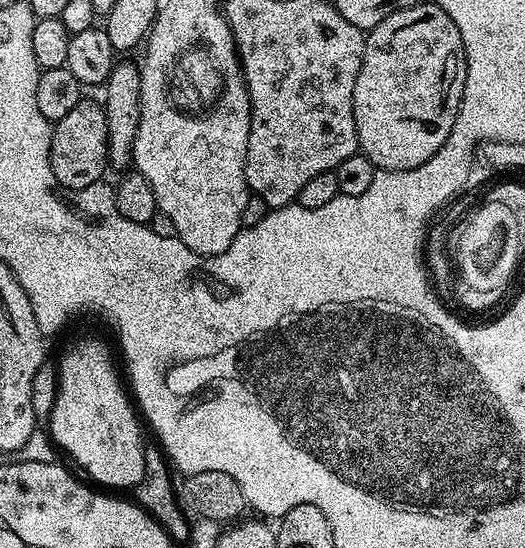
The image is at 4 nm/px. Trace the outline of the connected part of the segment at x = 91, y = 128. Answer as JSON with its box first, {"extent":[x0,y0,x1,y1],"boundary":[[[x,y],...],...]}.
{"extent":[50,100,108,192],"boundary":[[[81,100],[52,127],[50,168],[56,177],[56,184],[65,191],[75,192],[101,181],[105,177],[107,160],[108,129],[103,105],[99,101]]]}

